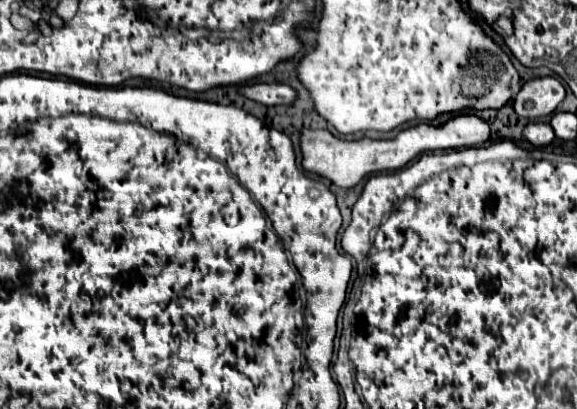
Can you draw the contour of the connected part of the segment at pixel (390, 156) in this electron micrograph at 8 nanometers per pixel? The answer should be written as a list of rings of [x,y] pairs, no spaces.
[[[462,114],[458,118],[452,118],[444,126],[430,126],[430,124],[418,124],[414,128],[402,130],[392,140],[340,140],[334,138],[328,130],[300,130],[300,152],[302,152],[302,168],[306,172],[314,172],[330,182],[334,182],[340,188],[354,188],[360,184],[362,178],[374,172],[386,172],[386,170],[400,170],[410,160],[414,160],[422,152],[434,152],[434,150],[458,150],[458,148],[472,148],[482,146],[490,138],[490,128],[484,120],[478,116]]]

